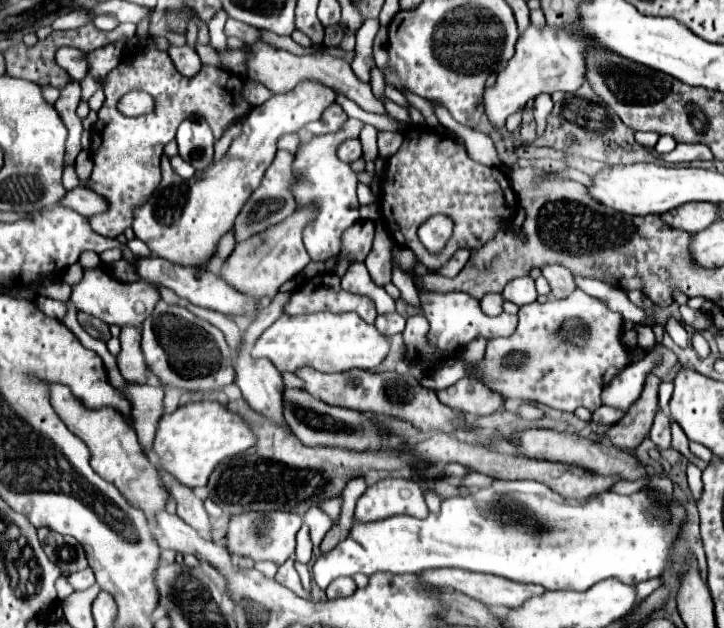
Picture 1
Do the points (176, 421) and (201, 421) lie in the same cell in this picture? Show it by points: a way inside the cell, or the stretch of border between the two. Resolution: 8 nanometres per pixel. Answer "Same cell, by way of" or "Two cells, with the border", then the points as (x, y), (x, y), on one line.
Same cell, by way of (188, 427)

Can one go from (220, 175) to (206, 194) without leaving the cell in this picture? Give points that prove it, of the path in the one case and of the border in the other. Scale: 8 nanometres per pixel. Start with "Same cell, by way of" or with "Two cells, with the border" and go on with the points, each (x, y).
Same cell, by way of (215, 185)

